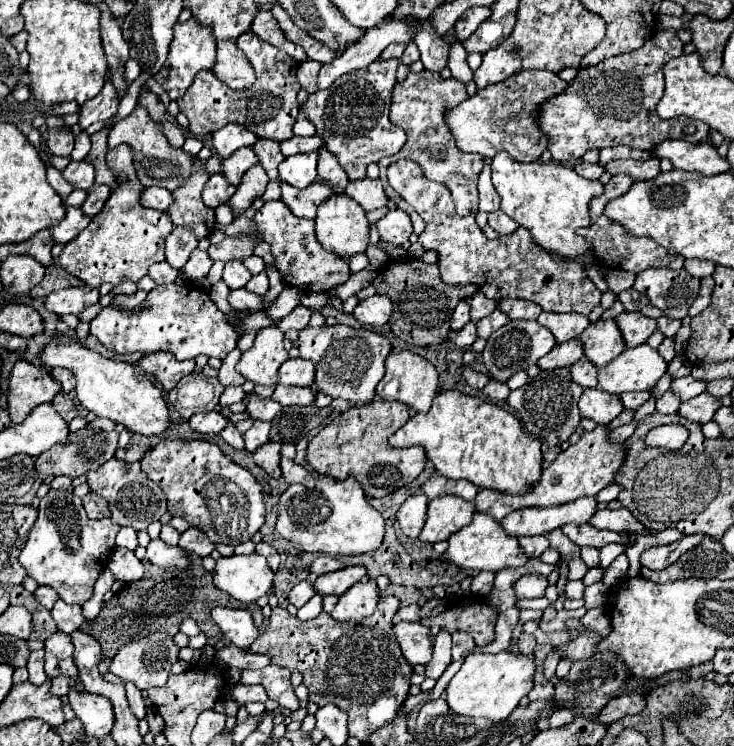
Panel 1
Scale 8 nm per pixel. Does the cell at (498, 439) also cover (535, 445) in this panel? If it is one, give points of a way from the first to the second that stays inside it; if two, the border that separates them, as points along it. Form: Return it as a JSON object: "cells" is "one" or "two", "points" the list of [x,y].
{"cells":"one","points":[[512,449],[528,448]]}

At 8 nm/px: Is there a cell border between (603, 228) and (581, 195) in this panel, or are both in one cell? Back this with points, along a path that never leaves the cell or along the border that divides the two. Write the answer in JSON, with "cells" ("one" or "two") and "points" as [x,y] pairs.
{"cells":"two","points":[[580,229],[582,227],[589,227],[592,224],[589,214],[591,200],[604,194]]}

